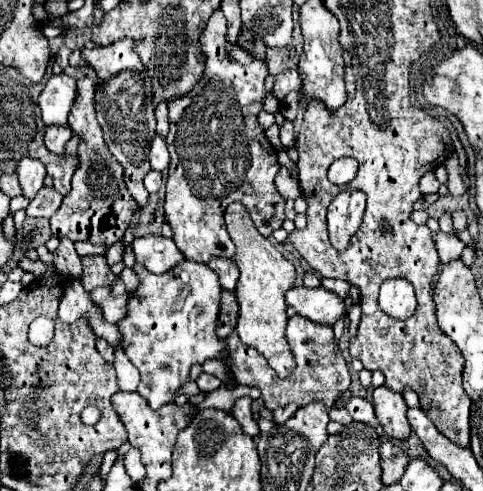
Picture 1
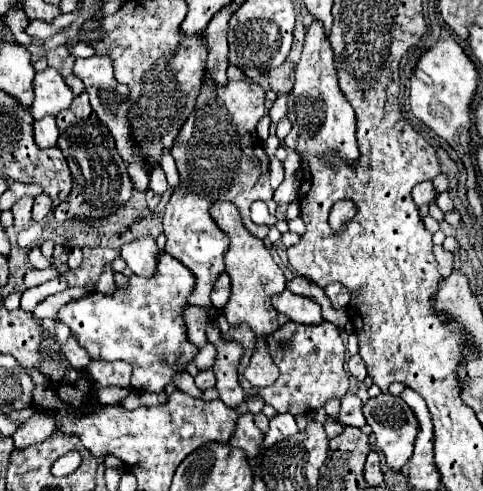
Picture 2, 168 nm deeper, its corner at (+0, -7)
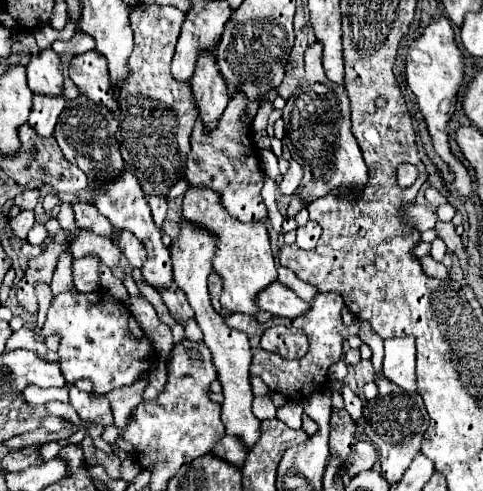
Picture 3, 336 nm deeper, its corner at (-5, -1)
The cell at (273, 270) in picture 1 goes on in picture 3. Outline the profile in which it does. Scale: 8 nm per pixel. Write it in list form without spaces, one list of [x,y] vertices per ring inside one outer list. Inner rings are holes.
[[[188,186],[184,192],[184,218],[190,218],[192,222],[206,226],[218,236],[218,254],[214,256],[214,272],[220,274],[224,288],[220,302],[224,308],[232,312],[246,312],[250,316],[256,316],[258,304],[256,296],[258,292],[266,290],[272,282],[278,280],[278,270],[274,264],[274,256],[270,250],[270,240],[268,240],[268,230],[262,222],[240,222],[238,218],[230,216],[228,210],[222,206],[222,198],[210,188],[198,188],[198,186]]]

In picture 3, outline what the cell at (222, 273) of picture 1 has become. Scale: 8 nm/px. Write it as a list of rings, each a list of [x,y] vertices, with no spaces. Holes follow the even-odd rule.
[[[210,274],[208,278],[208,290],[210,290],[210,300],[212,300],[212,306],[216,312],[222,310],[222,304],[218,302],[218,294],[222,294],[222,278],[218,278],[218,274]]]

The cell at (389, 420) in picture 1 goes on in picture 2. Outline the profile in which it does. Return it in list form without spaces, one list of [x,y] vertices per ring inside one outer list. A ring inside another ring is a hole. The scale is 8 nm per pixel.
[[[379,394],[377,398],[371,398],[363,406],[363,414],[365,414],[367,424],[373,428],[375,448],[383,452],[387,466],[393,472],[399,472],[413,452],[413,444],[415,444],[415,438],[417,438],[417,432],[419,432],[419,422],[417,422],[413,410],[399,396]]]

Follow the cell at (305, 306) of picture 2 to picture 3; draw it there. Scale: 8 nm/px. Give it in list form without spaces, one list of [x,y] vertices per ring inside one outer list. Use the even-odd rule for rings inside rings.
[[[280,282],[270,284],[266,290],[258,294],[258,306],[260,310],[272,312],[274,316],[286,316],[286,318],[298,318],[310,310],[310,302],[302,302],[292,290],[286,290]]]

